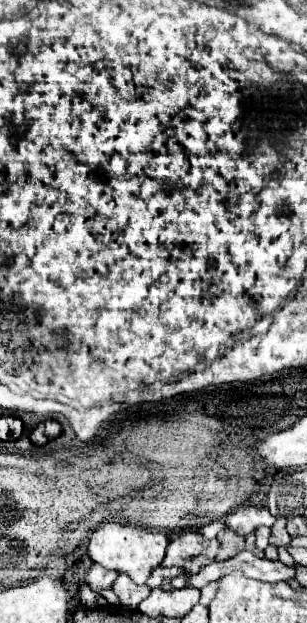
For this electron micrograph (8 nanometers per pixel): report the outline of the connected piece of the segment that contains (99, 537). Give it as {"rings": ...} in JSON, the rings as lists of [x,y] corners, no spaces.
{"rings":[[[104,522],[100,524],[88,544],[88,554],[94,562],[102,564],[108,570],[116,572],[126,572],[136,584],[144,584],[150,576],[150,572],[162,564],[164,554],[168,546],[168,536],[162,532],[152,532],[146,528],[138,526],[126,526],[126,524],[116,524],[116,522]]]}

